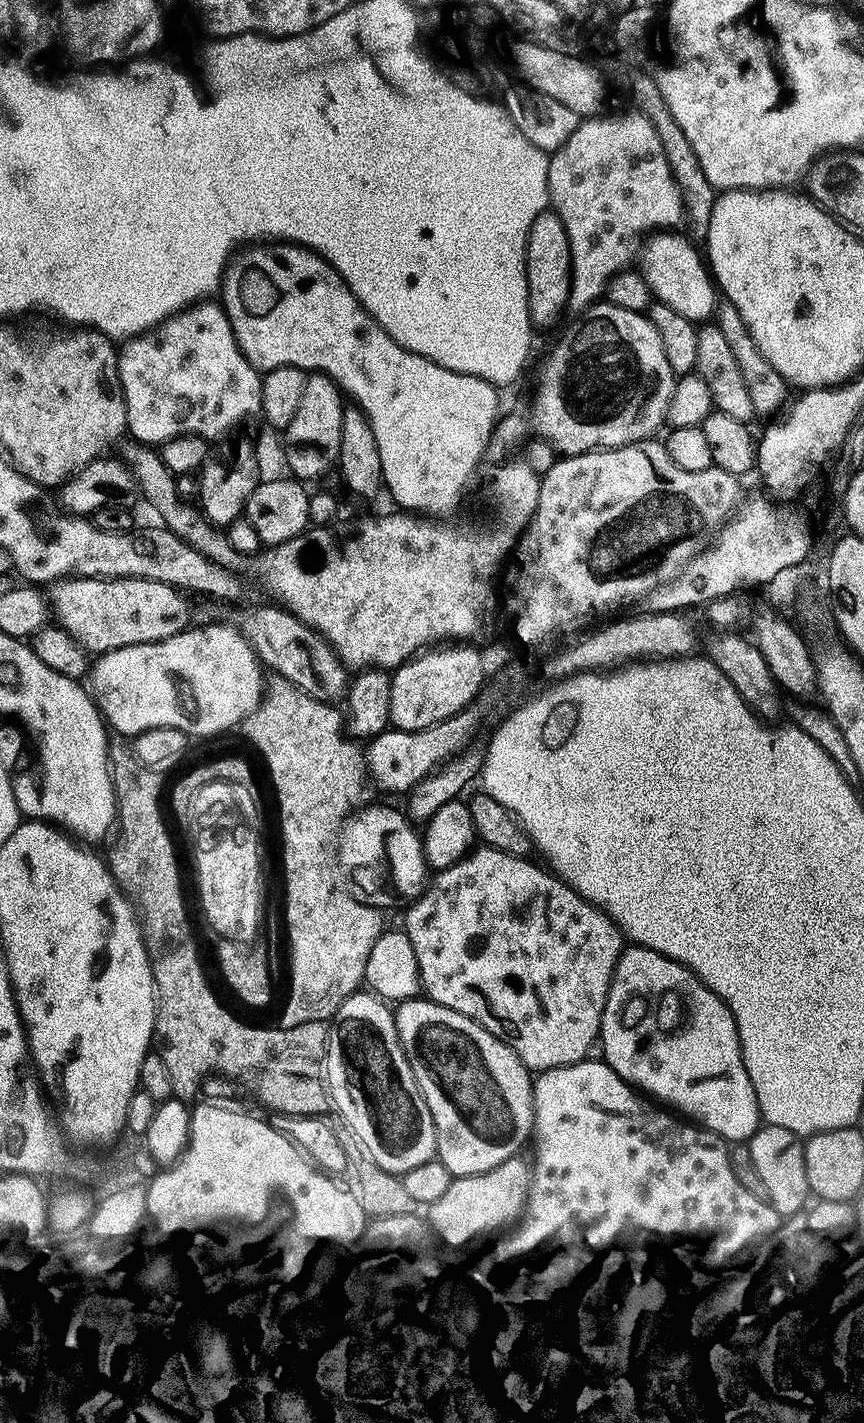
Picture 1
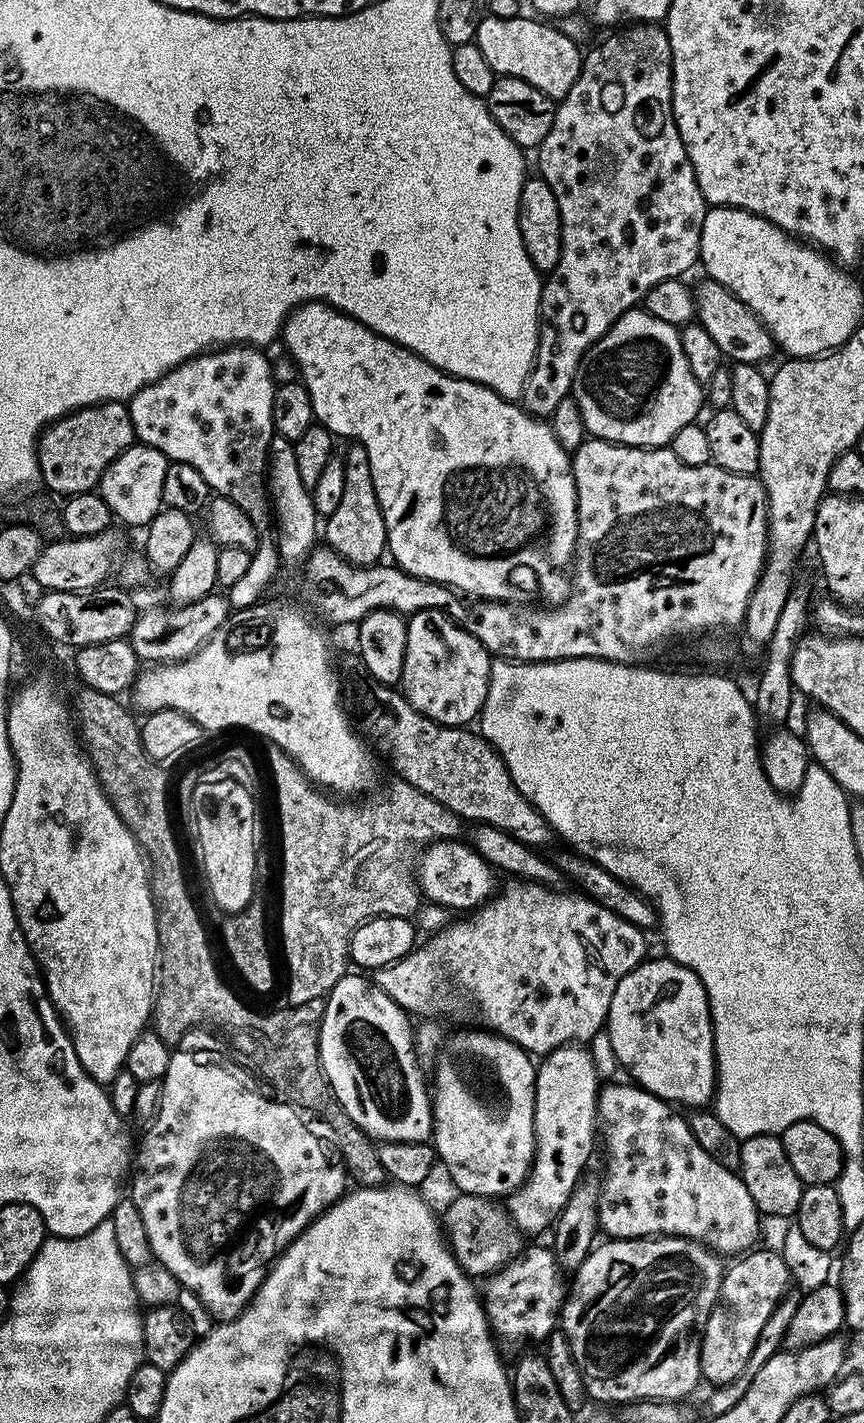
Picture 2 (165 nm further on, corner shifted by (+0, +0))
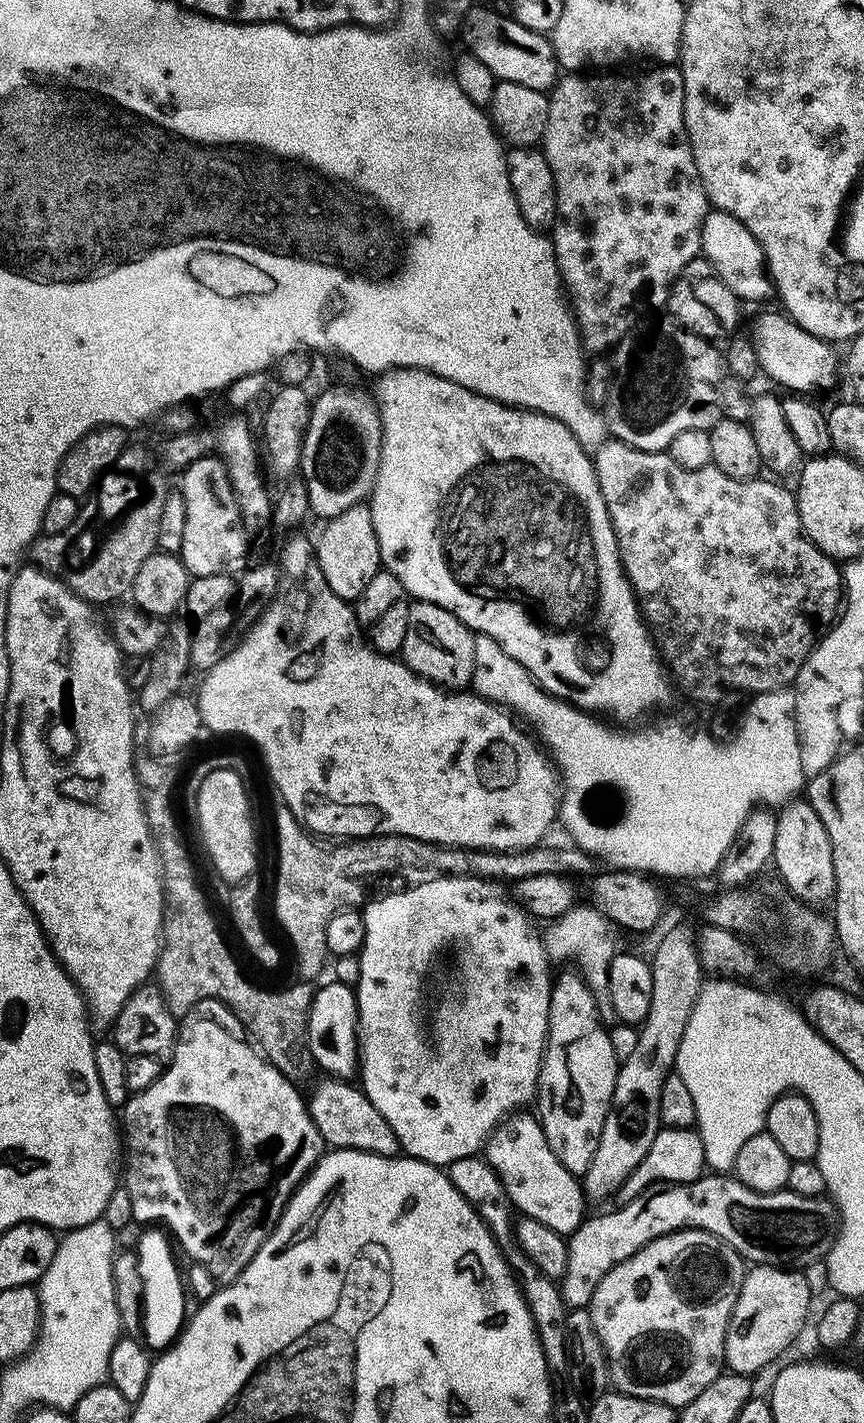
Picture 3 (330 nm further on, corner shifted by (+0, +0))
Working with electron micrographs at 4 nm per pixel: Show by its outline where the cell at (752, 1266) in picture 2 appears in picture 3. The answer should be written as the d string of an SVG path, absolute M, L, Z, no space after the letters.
M753 1267L745 1271L744 1281L740 1283L740 1293L734 1302L732 1317L724 1339L724 1362L729 1373L751 1377L752 1372L760 1372L767 1364L772 1364L792 1343L808 1320L808 1307L814 1304L803 1271L787 1268Z

